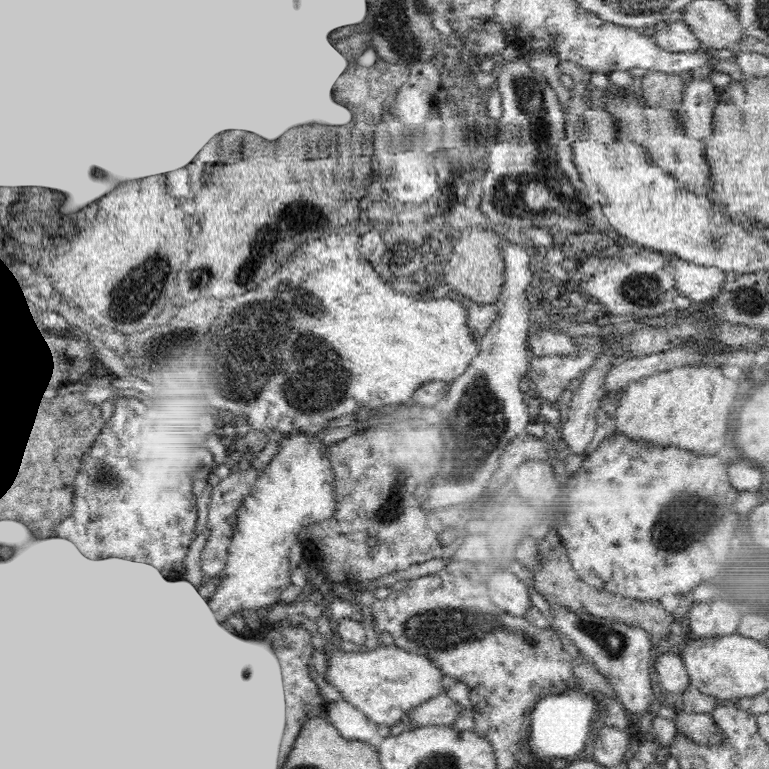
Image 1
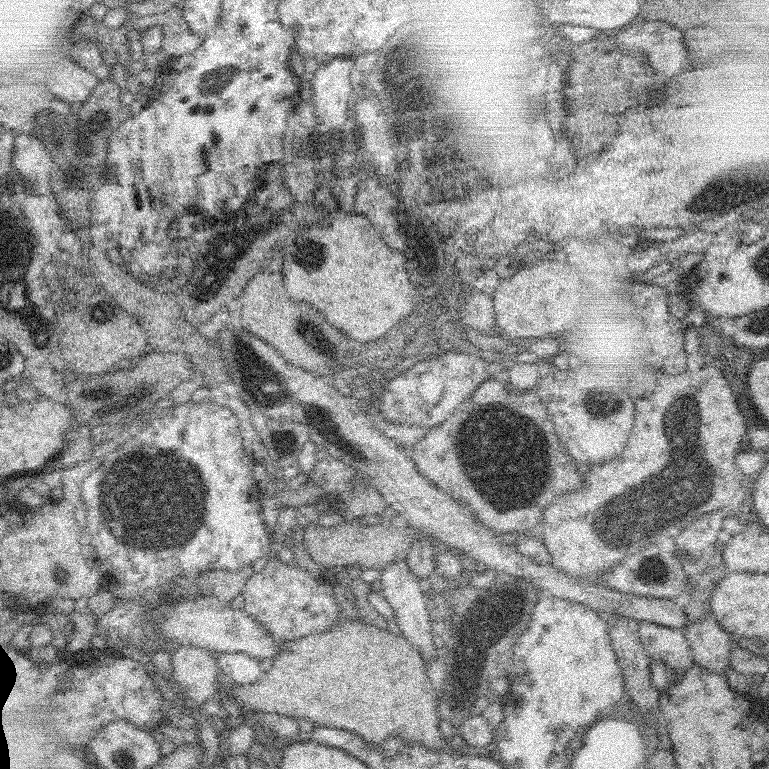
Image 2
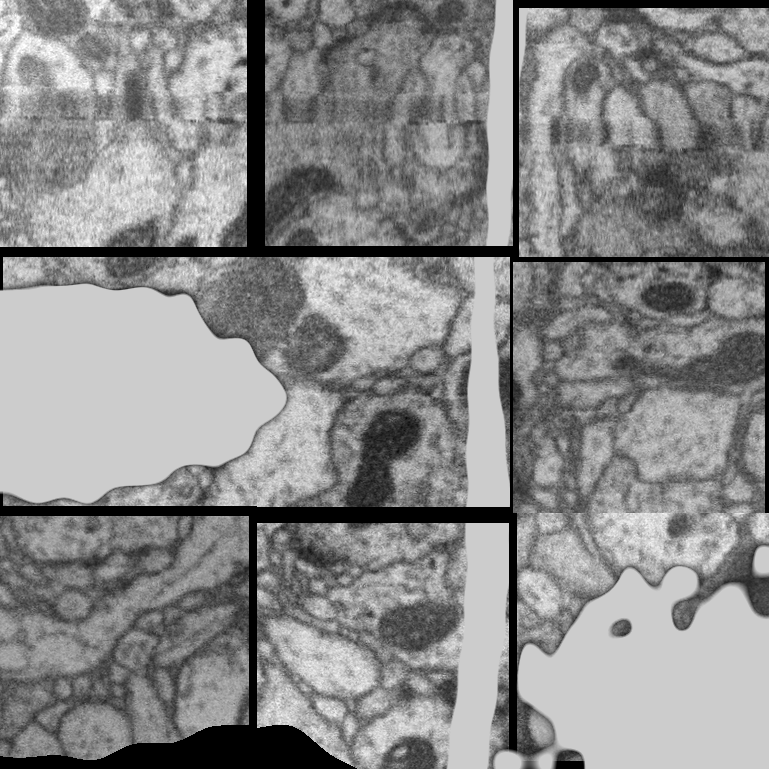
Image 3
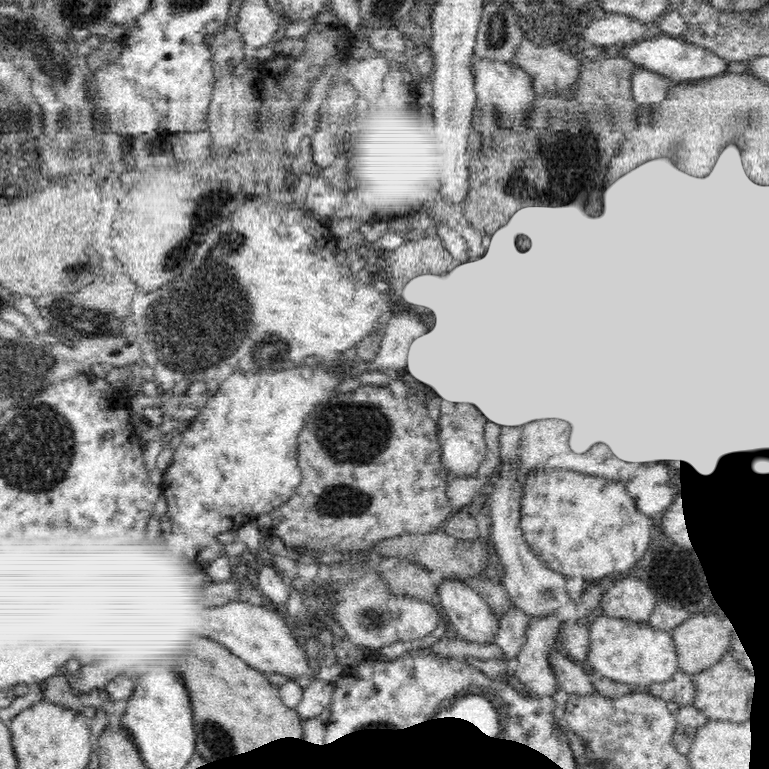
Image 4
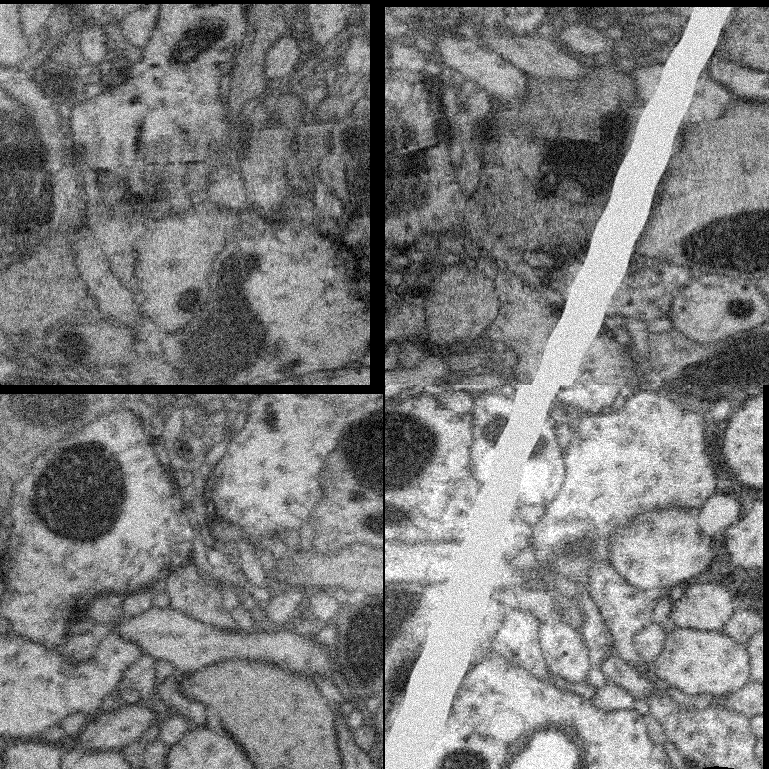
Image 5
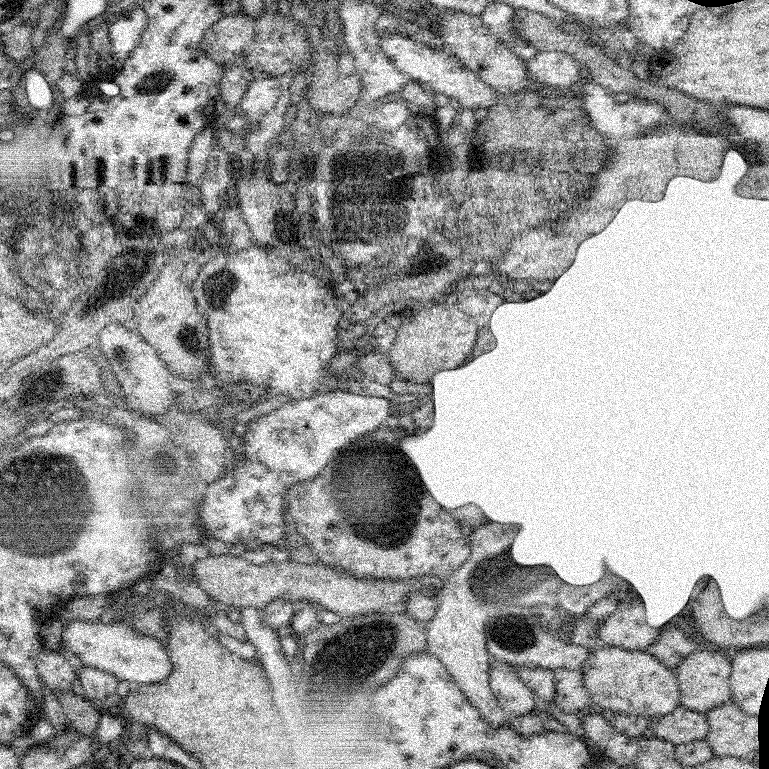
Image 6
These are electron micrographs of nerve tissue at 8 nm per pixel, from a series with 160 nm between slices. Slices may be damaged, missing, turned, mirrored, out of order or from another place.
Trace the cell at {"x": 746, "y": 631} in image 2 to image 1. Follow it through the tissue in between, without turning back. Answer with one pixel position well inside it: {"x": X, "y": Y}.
{"x": 731, "y": 667}

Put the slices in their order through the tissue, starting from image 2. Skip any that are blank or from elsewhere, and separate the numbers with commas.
2, 6, 5, 4, 3, 1

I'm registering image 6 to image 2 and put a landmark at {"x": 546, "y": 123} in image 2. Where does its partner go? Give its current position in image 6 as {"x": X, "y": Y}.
{"x": 460, "y": 175}

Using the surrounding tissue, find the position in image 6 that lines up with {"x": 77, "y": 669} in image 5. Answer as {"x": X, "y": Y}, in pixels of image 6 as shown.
{"x": 48, "y": 684}

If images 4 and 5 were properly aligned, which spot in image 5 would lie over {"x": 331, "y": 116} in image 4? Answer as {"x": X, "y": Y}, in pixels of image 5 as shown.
{"x": 348, "y": 137}

